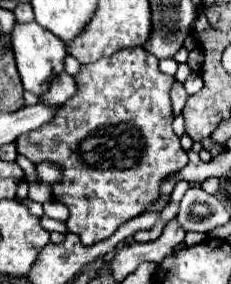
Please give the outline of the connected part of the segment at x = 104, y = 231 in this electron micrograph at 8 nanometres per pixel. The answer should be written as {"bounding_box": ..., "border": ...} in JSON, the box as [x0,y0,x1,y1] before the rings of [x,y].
{"bounding_box":[16,47,188,245],"border":[[[144,47],[122,49],[112,57],[82,65],[74,79],[78,83],[78,93],[56,111],[54,121],[32,133],[20,135],[16,143],[18,153],[28,157],[32,163],[46,159],[64,169],[64,179],[54,187],[54,197],[70,209],[70,217],[66,221],[68,231],[76,233],[84,245],[94,245],[108,239],[124,221],[146,211],[146,207],[158,199],[162,179],[184,169],[188,155],[180,147],[180,137],[172,131],[174,113],[168,91],[174,77],[160,73],[158,59]]]}

